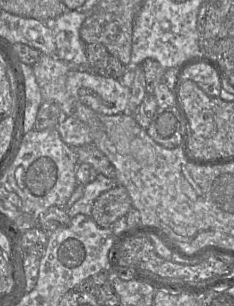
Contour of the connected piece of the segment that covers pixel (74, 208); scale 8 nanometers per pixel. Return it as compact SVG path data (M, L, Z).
M102 174L88 184L77 183L71 197L64 207L70 218L78 214L90 216L95 199L103 192L114 188L118 183L115 179Z

